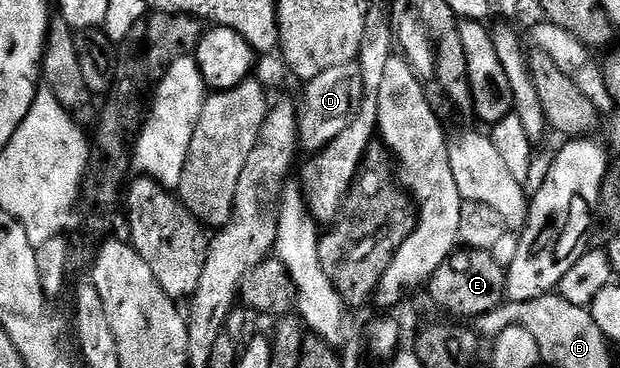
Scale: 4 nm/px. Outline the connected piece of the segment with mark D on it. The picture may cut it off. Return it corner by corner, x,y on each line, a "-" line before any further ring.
356,62
347,65
335,65
335,69
327,69
319,73
319,77
308,80
304,84
305,92
299,98
298,144
302,152
316,153
328,143
335,141
355,119
363,101
364,81

